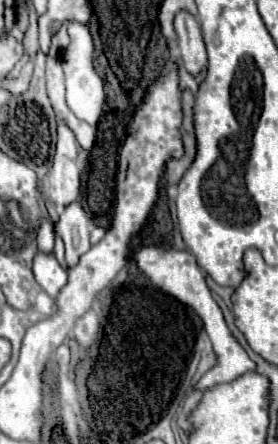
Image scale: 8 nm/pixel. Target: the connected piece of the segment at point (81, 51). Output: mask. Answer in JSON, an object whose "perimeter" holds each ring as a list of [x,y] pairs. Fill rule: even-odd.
{"perimeter":[[[70,22],[68,34],[70,34],[72,42],[66,48],[64,60],[62,60],[62,68],[64,68],[64,76],[66,76],[66,104],[76,118],[84,120],[86,124],[98,124],[106,94],[104,94],[102,78],[96,74],[96,70],[92,66],[92,56],[94,56],[92,36],[88,32],[88,26],[80,24],[80,22]]]}

